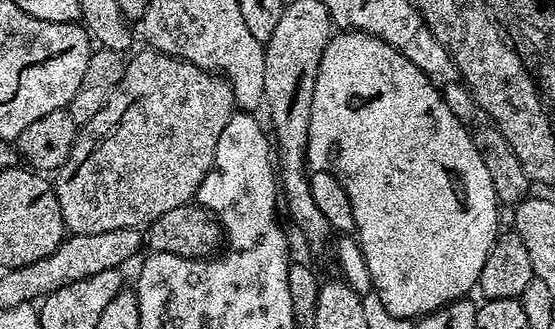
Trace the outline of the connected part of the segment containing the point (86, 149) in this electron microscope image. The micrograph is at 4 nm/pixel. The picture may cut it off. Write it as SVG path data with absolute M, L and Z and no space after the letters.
M148 46L142 48L142 52L134 51L128 57L119 86L99 114L80 125L67 162L55 173L59 210L72 235L103 234L103 230L120 228L144 229L167 211L190 203L203 178L213 171L219 134L223 134L223 126L227 126L235 111L233 85L225 77L204 72L178 56L168 56Z

